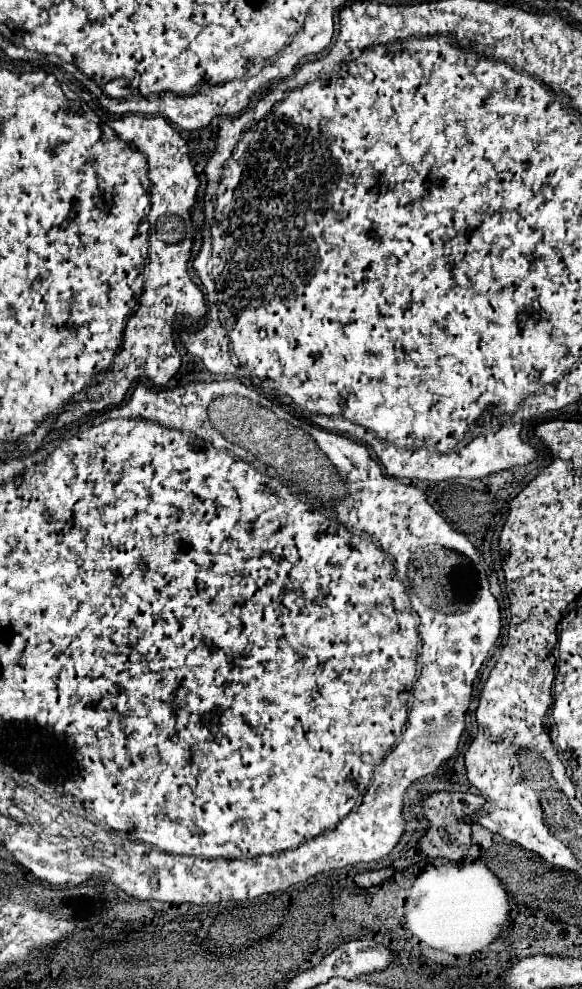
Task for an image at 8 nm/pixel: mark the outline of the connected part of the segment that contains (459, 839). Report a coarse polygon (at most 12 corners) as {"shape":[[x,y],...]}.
{"shape":[[435,792],[431,824],[409,854],[461,860],[471,846],[469,816],[485,806],[469,792]]}

